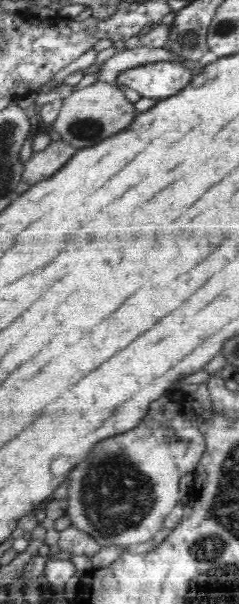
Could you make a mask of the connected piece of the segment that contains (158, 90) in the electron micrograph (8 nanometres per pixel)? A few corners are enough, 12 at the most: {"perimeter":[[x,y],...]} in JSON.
{"perimeter":[[180,62],[136,64],[116,84],[141,97],[176,95],[194,77]]}

